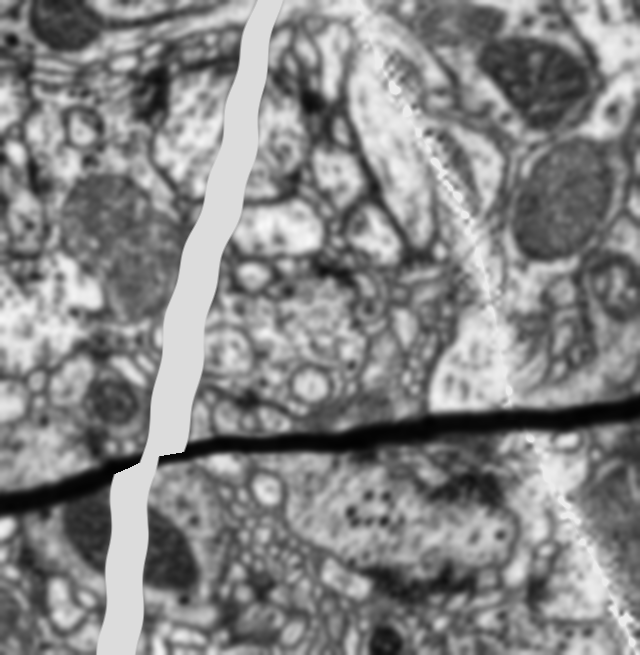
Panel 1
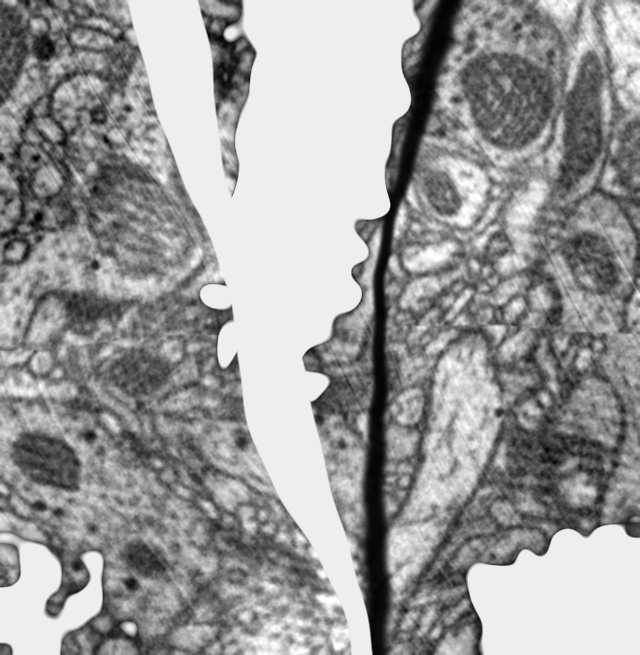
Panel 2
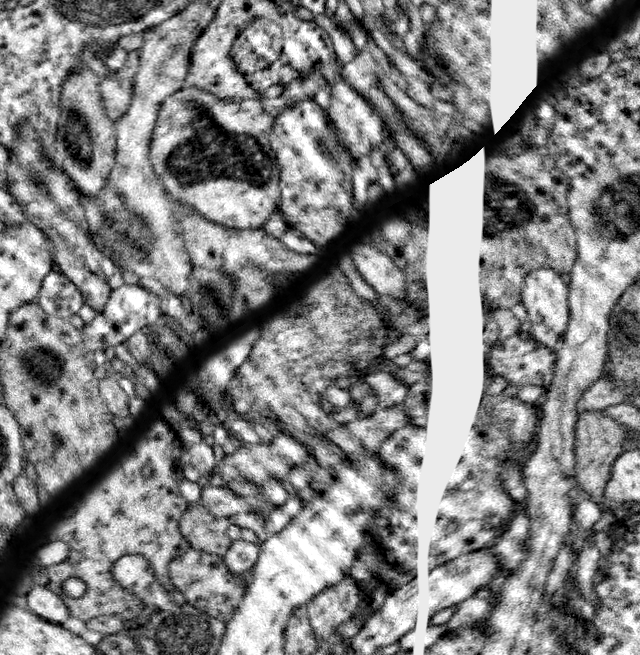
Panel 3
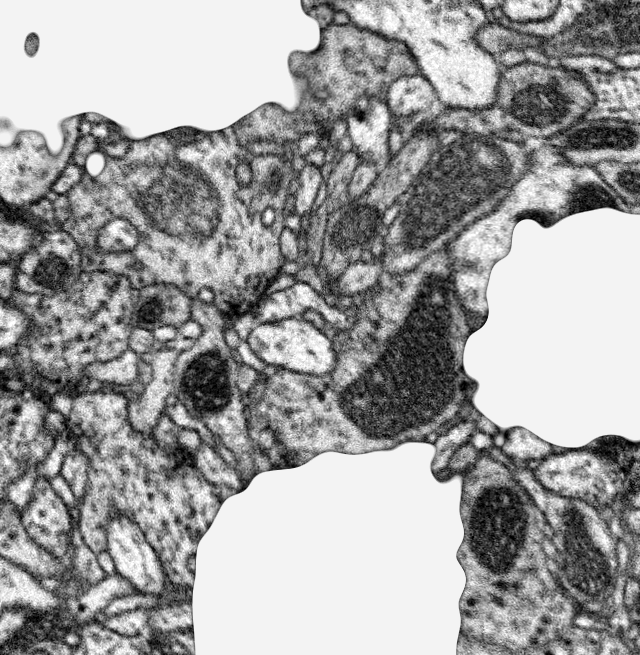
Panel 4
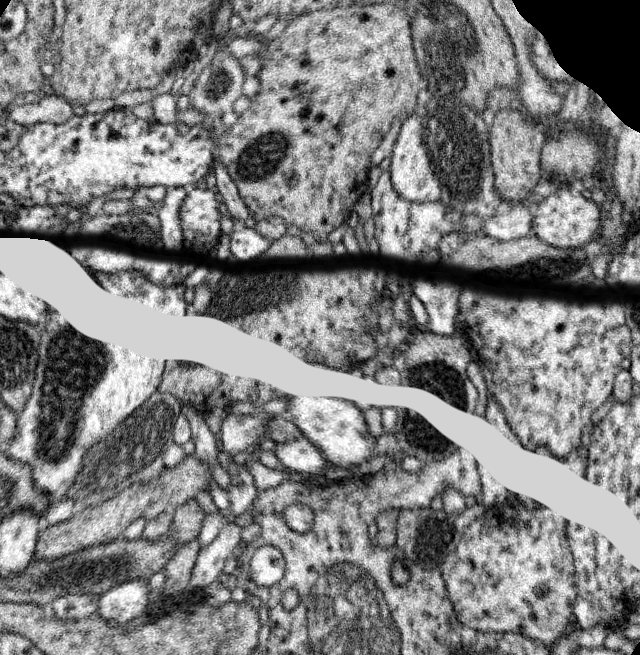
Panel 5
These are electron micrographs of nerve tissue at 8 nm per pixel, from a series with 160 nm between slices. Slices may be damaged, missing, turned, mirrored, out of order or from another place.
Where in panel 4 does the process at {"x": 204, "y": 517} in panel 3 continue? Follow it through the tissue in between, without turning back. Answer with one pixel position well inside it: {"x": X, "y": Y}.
{"x": 163, "y": 304}

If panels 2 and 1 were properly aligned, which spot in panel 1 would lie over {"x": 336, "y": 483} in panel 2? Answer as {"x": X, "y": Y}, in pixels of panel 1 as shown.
{"x": 290, "y": 472}

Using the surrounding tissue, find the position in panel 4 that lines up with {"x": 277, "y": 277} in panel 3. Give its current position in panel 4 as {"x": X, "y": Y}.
{"x": 431, "y": 344}

